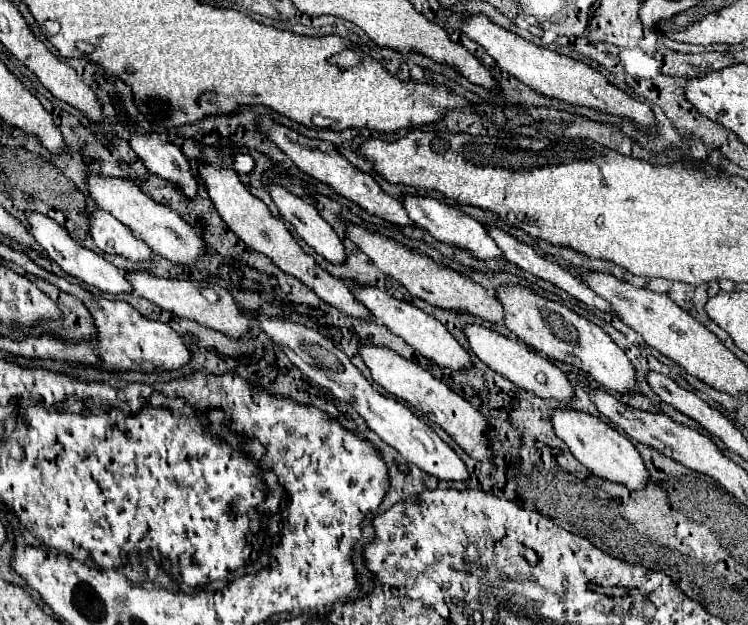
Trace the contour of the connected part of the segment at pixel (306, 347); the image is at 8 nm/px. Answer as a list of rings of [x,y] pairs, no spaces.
[[[257,316],[259,328],[267,332],[273,342],[283,348],[283,352],[289,356],[289,360],[313,382],[325,386],[331,390],[333,396],[339,400],[347,402],[353,406],[353,410],[367,422],[367,426],[389,446],[393,446],[407,462],[419,466],[427,474],[439,478],[439,480],[455,480],[455,482],[469,482],[471,474],[463,460],[455,454],[451,446],[447,446],[435,432],[433,428],[415,416],[407,406],[397,402],[395,398],[379,394],[367,380],[365,376],[351,364],[351,360],[335,346],[331,344],[321,332],[311,330],[307,326],[287,322],[281,318],[269,318],[269,316]]]

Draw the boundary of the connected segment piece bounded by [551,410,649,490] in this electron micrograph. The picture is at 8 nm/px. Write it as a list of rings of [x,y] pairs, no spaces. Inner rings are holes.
[[[555,410],[551,416],[551,422],[553,422],[555,434],[569,446],[573,456],[591,474],[595,474],[597,478],[615,482],[615,484],[619,482],[631,490],[643,490],[647,486],[649,470],[647,470],[639,450],[623,434],[609,428],[607,422],[593,418],[591,414],[585,414],[585,412],[575,412],[575,410]]]

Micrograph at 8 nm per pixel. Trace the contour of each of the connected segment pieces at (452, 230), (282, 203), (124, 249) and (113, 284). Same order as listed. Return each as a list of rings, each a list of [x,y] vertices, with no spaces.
[[[405,196],[401,200],[403,200],[403,206],[407,208],[407,214],[411,216],[411,220],[415,224],[419,224],[421,228],[425,228],[427,232],[431,232],[431,236],[435,240],[451,244],[455,248],[463,248],[463,250],[471,252],[475,258],[479,258],[479,260],[503,260],[501,248],[487,234],[487,230],[477,220],[473,220],[471,216],[465,216],[463,212],[447,206],[445,202],[435,200],[435,198],[427,198],[427,196]]]
[[[269,186],[269,194],[279,208],[279,214],[293,224],[301,240],[305,240],[317,254],[333,264],[345,264],[345,246],[335,230],[319,216],[315,206],[293,196],[281,186]]]
[[[97,210],[91,214],[91,236],[101,252],[119,254],[133,262],[153,262],[153,252],[137,240],[127,226],[115,220],[109,212]]]
[[[29,212],[27,214],[29,218],[29,224],[31,224],[31,234],[35,236],[35,240],[45,248],[45,252],[49,254],[49,258],[53,262],[57,262],[63,272],[67,272],[69,276],[75,276],[79,278],[81,282],[85,282],[87,286],[93,286],[101,292],[109,292],[109,294],[131,294],[133,292],[133,286],[129,284],[129,280],[125,278],[123,270],[119,270],[117,266],[113,266],[111,262],[107,262],[103,256],[83,248],[75,238],[71,238],[67,234],[67,230],[63,226],[59,226],[55,220],[43,216],[43,214],[37,214],[37,212]]]

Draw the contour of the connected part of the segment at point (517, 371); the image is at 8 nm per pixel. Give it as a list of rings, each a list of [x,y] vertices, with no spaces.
[[[471,324],[465,328],[465,336],[471,344],[471,352],[483,360],[491,370],[499,372],[501,376],[505,376],[507,380],[511,380],[515,386],[539,396],[539,398],[553,398],[557,402],[569,404],[575,398],[575,388],[571,384],[571,380],[547,358],[543,358],[541,354],[533,352],[527,346],[521,346],[517,340],[511,340],[507,336],[501,336],[489,328]]]

